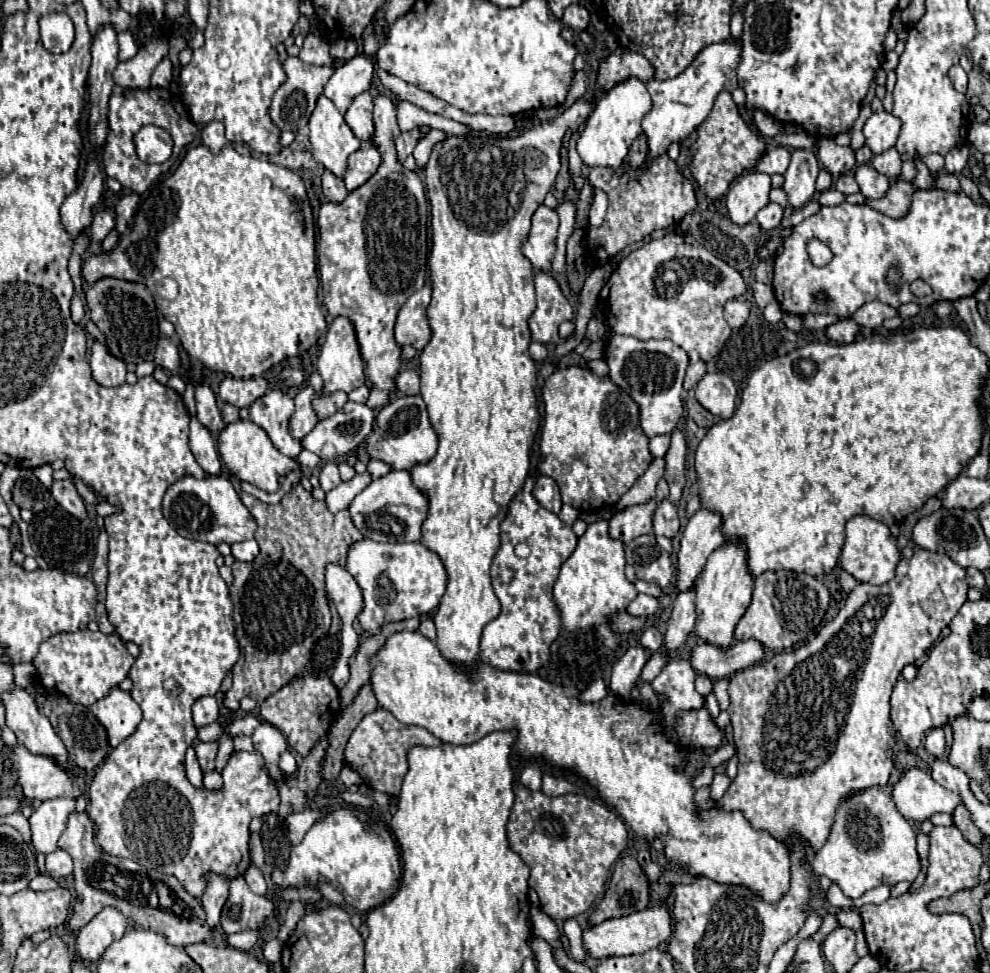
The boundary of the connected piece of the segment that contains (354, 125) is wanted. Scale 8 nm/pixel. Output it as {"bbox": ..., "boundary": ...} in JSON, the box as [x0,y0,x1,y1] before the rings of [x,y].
{"bbox":[345,92,375,144],"boundary":[[[369,92],[359,94],[351,102],[351,106],[345,114],[345,122],[363,144],[371,142],[373,132],[375,132],[375,124],[373,124],[373,96]]]}

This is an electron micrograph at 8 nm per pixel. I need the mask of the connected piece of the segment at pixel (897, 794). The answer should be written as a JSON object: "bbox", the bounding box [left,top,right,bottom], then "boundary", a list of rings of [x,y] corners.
{"bbox":[893,768,961,824],"boundary":[[[911,768],[895,784],[893,802],[907,820],[919,824],[935,812],[953,814],[953,810],[961,804],[961,796],[937,784],[927,772]]]}

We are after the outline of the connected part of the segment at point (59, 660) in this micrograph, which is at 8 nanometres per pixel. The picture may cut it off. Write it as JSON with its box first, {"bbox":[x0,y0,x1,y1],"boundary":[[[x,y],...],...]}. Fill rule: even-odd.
{"bbox":[33,630,135,706],"boundary":[[[91,630],[81,632],[59,632],[49,640],[41,642],[37,656],[33,658],[33,666],[37,668],[39,682],[49,692],[59,692],[69,698],[69,702],[77,702],[81,706],[91,706],[97,698],[103,698],[113,690],[113,686],[121,684],[135,658],[127,652],[125,644],[117,634],[101,634]]]}

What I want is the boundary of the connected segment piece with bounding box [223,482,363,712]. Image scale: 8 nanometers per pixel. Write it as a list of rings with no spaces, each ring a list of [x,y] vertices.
[[[299,482],[293,484],[293,488],[275,506],[263,504],[261,500],[253,498],[247,492],[241,492],[239,496],[241,496],[241,502],[247,506],[247,510],[253,514],[253,518],[257,520],[259,528],[257,528],[255,540],[261,552],[249,564],[233,562],[231,566],[235,576],[231,584],[231,598],[235,604],[233,618],[237,622],[237,640],[241,646],[241,656],[231,670],[233,686],[223,698],[223,706],[231,712],[239,712],[239,700],[243,696],[263,700],[275,690],[279,690],[281,684],[289,682],[291,678],[303,672],[303,668],[309,662],[313,644],[323,634],[327,634],[331,624],[331,610],[325,598],[325,566],[333,562],[345,568],[349,546],[353,546],[353,542],[361,542],[363,538],[363,534],[351,522],[351,516],[347,510],[331,514],[325,502],[315,500],[313,494],[307,492]]]

